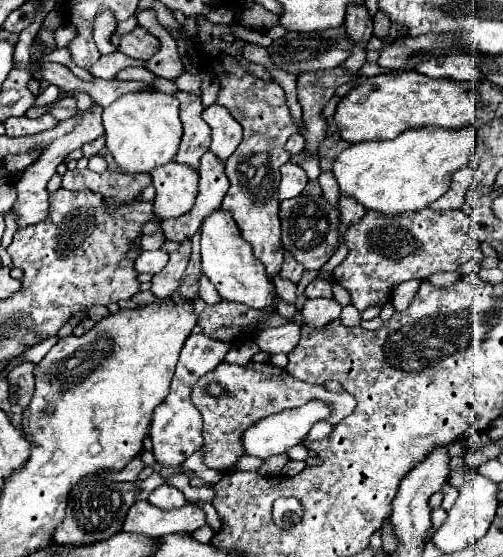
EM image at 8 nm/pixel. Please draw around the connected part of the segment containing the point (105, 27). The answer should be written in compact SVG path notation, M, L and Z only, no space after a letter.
M100 12L100 16L96 16L96 34L94 34L94 40L96 40L96 46L100 48L100 52L104 56L118 52L114 48L114 44L110 42L110 36L114 34L114 28L116 28L116 24L112 24L112 16L108 16L108 12Z

